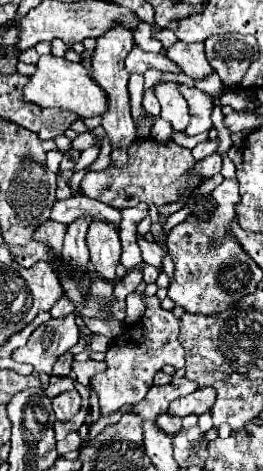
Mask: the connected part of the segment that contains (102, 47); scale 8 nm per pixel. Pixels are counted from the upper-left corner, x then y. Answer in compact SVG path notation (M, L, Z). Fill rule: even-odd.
M114 24L108 32L104 32L96 40L96 52L92 58L92 78L94 82L106 92L108 98L108 108L102 114L102 128L106 130L110 142L112 142L112 164L126 164L126 148L130 142L136 138L136 124L130 116L130 96L128 96L128 72L124 68L124 58L128 52L134 48L134 38L132 38L134 28L126 24Z

